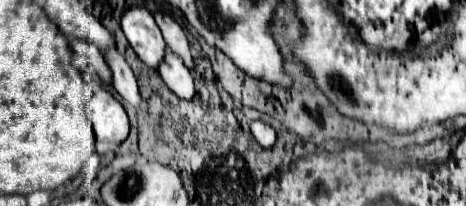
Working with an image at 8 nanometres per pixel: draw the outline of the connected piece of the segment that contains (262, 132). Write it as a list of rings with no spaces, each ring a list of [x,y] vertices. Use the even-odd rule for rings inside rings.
[[[253,121],[251,123],[251,133],[253,133],[253,137],[257,139],[259,145],[273,147],[273,143],[275,143],[275,129],[271,125],[267,125],[263,121]]]

